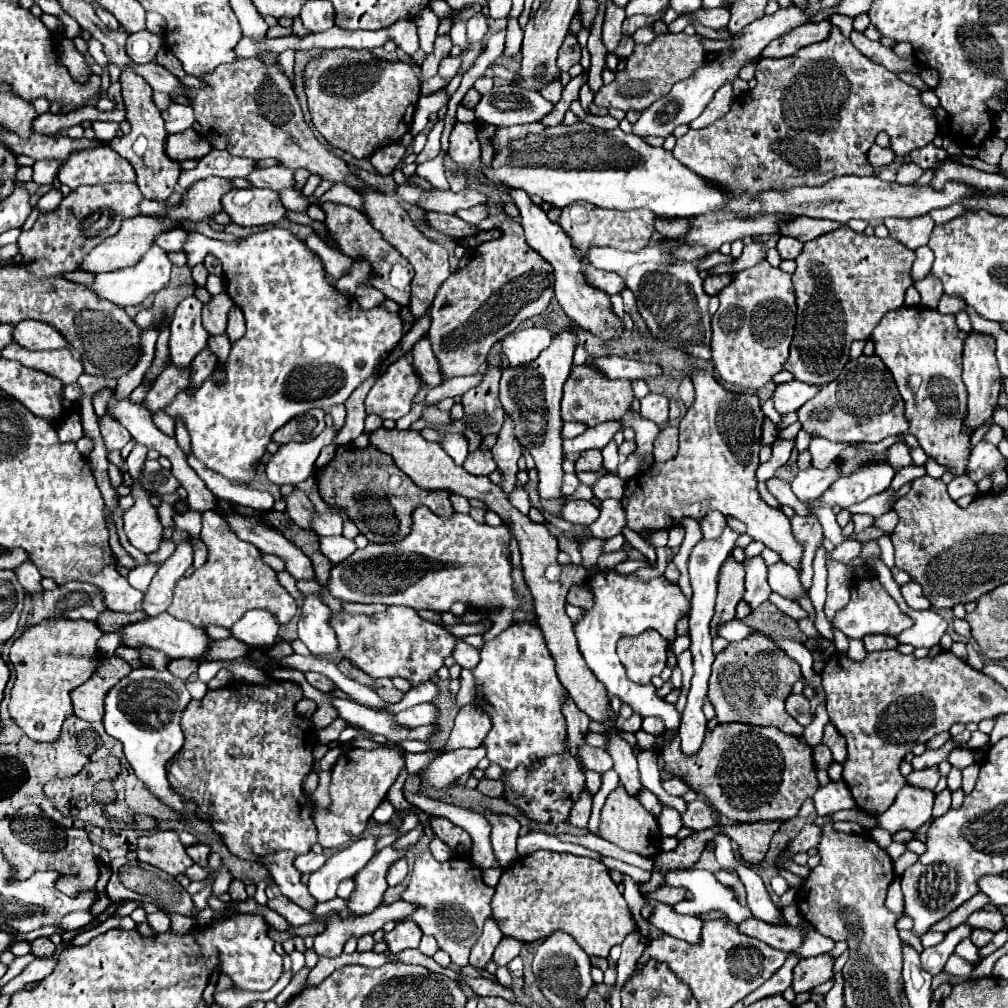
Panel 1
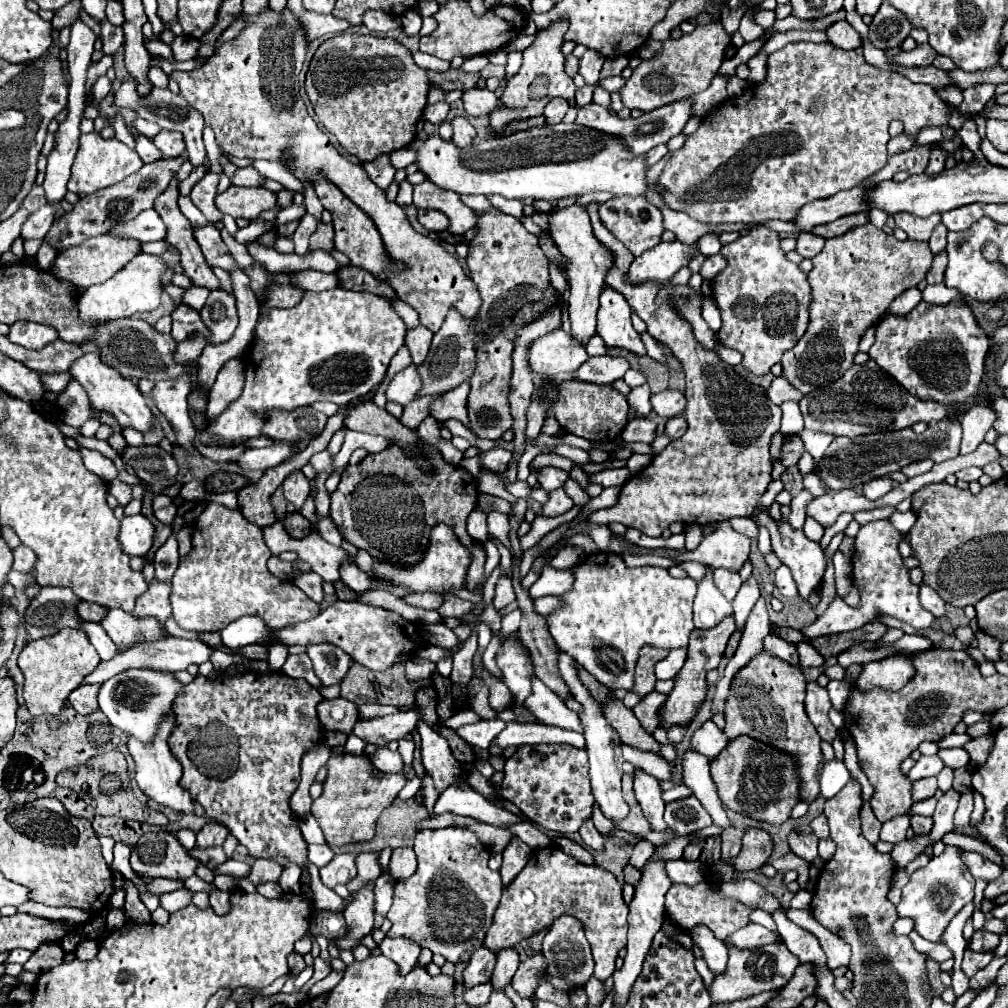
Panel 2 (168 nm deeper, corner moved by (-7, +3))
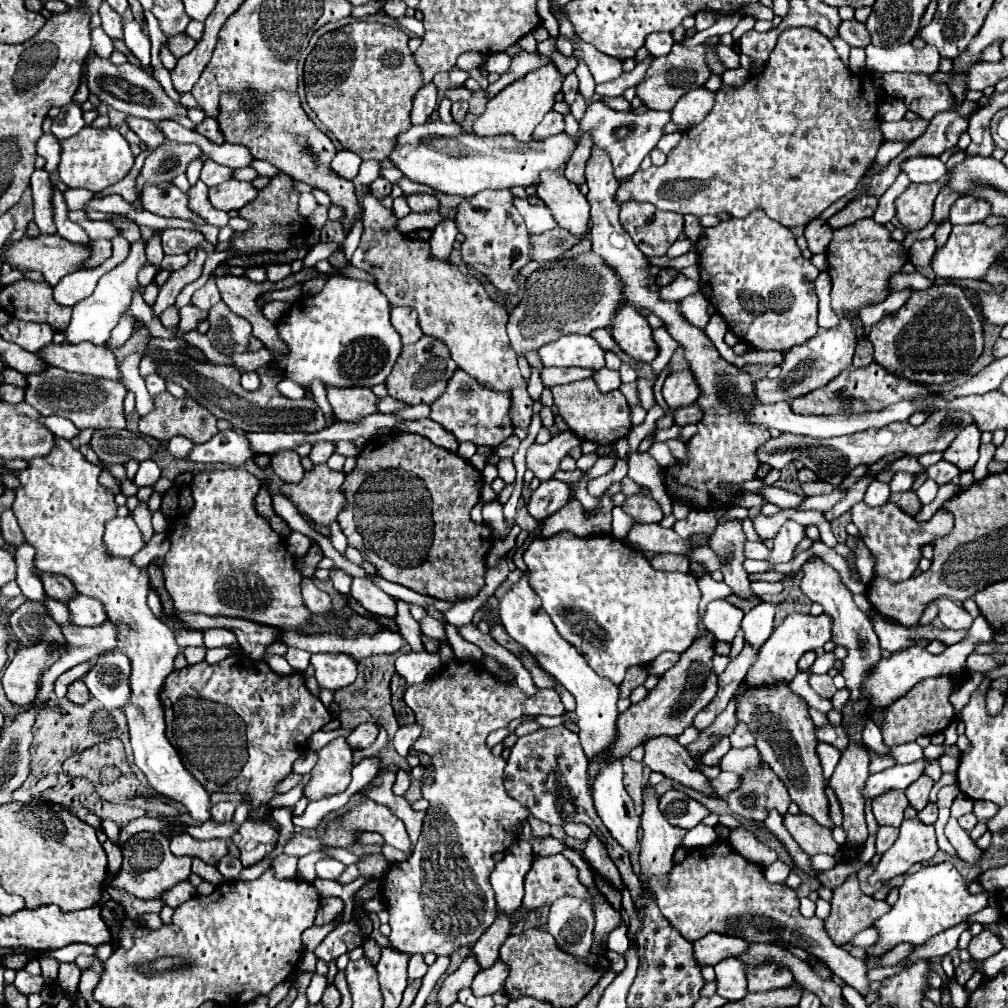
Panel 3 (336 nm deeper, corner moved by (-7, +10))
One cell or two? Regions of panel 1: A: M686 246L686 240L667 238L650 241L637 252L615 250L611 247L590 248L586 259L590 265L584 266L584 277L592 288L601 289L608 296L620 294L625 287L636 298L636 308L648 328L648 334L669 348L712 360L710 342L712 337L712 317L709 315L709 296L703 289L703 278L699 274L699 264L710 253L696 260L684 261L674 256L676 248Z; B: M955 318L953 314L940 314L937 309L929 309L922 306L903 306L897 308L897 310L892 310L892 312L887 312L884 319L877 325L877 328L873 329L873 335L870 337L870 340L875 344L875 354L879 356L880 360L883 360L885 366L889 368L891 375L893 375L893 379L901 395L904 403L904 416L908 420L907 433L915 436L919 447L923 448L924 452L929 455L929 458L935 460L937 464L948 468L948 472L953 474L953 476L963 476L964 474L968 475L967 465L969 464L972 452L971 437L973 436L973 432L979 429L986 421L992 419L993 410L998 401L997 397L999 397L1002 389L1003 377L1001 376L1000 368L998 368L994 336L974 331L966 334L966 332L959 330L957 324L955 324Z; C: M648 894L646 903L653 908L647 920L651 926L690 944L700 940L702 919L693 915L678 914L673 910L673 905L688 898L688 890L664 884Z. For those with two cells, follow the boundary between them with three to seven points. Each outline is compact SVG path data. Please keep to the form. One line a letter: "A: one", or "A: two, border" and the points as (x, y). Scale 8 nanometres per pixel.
A: two, border (590, 265), (616, 273), (626, 286)
B: two, border (967, 334), (962, 344), (961, 379), (967, 393), (964, 427), (973, 431)
C: two, border (647, 897), (660, 901), (672, 906)

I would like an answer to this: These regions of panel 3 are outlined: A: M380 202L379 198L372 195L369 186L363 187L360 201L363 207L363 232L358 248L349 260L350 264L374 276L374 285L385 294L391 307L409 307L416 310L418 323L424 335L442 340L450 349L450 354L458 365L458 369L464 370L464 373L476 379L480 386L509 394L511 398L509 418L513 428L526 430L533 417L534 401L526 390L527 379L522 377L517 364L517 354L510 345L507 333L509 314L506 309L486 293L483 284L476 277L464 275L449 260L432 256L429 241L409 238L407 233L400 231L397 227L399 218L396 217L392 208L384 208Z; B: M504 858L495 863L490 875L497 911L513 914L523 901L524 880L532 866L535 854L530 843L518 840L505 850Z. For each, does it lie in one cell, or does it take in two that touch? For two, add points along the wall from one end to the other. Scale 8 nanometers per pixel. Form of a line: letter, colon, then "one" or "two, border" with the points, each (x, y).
A: one
B: one

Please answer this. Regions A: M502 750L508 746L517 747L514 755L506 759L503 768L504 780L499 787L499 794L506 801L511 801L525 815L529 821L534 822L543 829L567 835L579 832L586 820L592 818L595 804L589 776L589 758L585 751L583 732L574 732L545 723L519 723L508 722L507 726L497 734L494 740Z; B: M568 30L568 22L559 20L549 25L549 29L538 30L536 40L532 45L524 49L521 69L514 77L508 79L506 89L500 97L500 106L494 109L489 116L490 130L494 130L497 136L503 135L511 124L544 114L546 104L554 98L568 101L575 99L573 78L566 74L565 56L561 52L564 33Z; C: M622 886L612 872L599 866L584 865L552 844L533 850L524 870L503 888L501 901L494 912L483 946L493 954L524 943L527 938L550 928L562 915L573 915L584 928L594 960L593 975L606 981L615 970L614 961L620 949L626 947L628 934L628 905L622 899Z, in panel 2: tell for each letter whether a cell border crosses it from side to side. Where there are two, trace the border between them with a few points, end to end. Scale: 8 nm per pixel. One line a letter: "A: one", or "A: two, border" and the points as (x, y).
A: two, border (517, 747), (522, 744), (533, 743), (569, 743), (584, 749)
B: one
C: one

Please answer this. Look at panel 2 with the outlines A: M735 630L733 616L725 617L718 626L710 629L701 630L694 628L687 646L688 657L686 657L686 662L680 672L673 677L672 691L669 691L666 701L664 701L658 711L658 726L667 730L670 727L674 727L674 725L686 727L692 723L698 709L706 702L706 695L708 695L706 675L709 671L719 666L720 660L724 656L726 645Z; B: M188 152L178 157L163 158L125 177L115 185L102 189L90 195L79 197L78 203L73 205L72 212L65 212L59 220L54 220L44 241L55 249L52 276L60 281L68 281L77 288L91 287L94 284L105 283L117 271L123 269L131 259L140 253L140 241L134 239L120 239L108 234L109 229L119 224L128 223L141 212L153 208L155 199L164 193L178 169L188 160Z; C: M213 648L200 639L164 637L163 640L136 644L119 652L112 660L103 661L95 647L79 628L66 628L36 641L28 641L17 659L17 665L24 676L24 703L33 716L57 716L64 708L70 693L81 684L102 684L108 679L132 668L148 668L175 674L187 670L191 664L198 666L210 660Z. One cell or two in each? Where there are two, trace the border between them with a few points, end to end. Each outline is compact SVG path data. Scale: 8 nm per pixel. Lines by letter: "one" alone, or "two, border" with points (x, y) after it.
A: one
B: two, border (107, 234), (92, 236), (79, 244), (64, 248), (56, 253)
C: two, border (100, 659), (93, 671), (82, 680), (83, 683)

